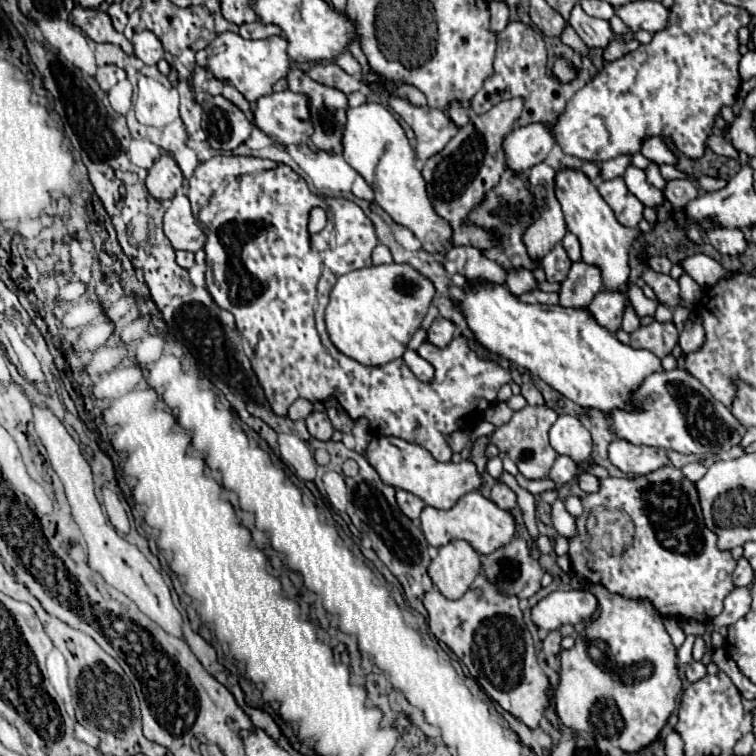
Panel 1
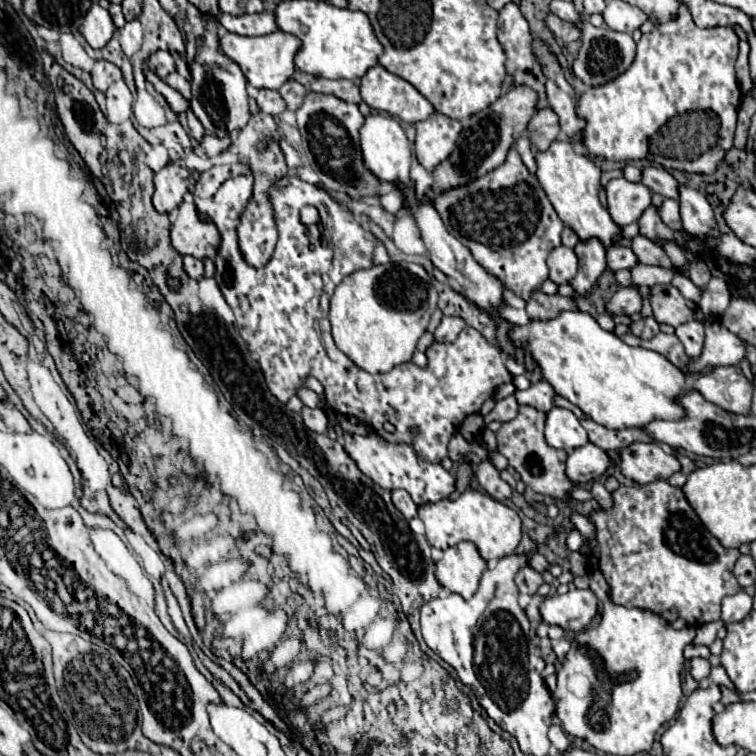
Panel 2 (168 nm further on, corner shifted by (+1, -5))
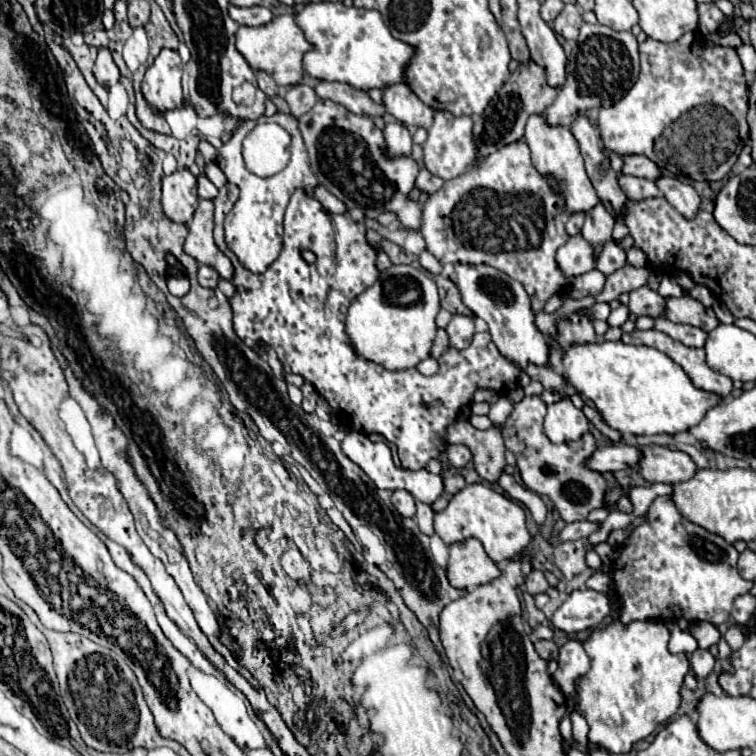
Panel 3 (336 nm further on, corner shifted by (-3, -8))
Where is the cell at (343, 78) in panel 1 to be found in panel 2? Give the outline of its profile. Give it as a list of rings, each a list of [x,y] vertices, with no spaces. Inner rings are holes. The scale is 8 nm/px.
[[[315,78],[311,82],[311,90],[313,92],[321,92],[321,94],[333,94],[345,102],[353,102],[359,104],[361,96],[359,96],[359,88],[351,82],[351,80],[327,80],[327,78]]]

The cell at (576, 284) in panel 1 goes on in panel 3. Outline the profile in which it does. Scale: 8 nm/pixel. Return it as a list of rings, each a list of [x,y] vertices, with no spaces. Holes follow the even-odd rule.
[[[599,203],[585,215],[585,225],[583,225],[583,239],[593,247],[593,257],[601,253],[601,247],[611,241],[611,231],[613,231],[615,219],[605,211],[605,207]]]

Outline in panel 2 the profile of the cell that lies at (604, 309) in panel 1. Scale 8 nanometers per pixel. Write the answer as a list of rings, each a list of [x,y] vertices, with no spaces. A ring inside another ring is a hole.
[[[619,288],[611,300],[607,302],[607,312],[609,314],[623,314],[623,316],[631,316],[635,312],[639,312],[643,306],[643,298],[639,294],[637,288]]]

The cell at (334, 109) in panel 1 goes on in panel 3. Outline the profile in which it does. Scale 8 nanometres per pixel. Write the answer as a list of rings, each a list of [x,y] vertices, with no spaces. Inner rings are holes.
[[[319,99],[309,113],[299,117],[299,129],[309,153],[311,171],[327,191],[345,203],[349,211],[357,209],[371,219],[377,219],[383,211],[395,211],[403,227],[421,227],[419,205],[415,201],[407,201],[407,193],[415,185],[419,167],[411,157],[383,157],[385,139],[371,117],[355,115],[339,103]]]

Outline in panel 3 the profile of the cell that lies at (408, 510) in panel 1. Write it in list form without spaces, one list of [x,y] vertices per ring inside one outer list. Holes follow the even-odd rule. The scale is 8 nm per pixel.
[[[403,489],[393,491],[391,503],[395,505],[395,509],[397,509],[403,517],[413,517],[413,515],[415,515],[415,499],[413,499],[407,491],[403,491]]]

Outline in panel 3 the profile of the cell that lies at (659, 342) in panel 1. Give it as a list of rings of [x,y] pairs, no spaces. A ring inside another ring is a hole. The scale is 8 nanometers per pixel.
[[[649,329],[649,331],[633,331],[633,333],[623,333],[621,337],[623,343],[631,343],[631,345],[647,345],[653,349],[659,349],[661,353],[669,355],[677,365],[683,367],[683,371],[689,375],[689,379],[693,381],[693,385],[697,389],[709,391],[723,397],[729,397],[733,391],[733,381],[713,369],[707,367],[705,363],[705,351],[703,349],[691,349],[685,347],[683,343],[671,339],[669,335],[657,331],[657,329]]]

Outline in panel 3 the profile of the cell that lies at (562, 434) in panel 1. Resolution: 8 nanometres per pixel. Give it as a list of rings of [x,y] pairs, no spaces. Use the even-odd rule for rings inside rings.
[[[569,399],[553,403],[547,407],[545,435],[551,443],[569,443],[581,439],[581,435],[591,433],[589,421],[581,409],[577,409]]]

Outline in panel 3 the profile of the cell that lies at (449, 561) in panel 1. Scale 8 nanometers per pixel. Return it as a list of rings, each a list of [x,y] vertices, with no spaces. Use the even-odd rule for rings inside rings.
[[[467,539],[449,547],[447,579],[453,587],[477,587],[493,581],[495,577],[499,577],[499,569],[477,539]]]

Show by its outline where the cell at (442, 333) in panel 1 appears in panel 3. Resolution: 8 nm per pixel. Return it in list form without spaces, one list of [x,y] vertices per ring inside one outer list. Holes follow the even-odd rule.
[[[453,315],[451,323],[447,325],[449,333],[449,345],[455,349],[465,349],[469,347],[473,339],[473,319],[465,315]]]

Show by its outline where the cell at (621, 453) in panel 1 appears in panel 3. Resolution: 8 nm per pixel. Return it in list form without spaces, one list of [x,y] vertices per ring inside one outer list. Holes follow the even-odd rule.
[[[643,447],[639,473],[647,483],[669,483],[677,485],[695,475],[697,467],[691,457],[683,451],[673,451],[669,447]]]

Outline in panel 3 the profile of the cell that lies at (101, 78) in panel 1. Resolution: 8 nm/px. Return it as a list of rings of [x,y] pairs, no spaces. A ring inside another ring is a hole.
[[[99,49],[99,55],[97,55],[97,61],[95,61],[95,67],[93,67],[93,73],[95,73],[95,79],[99,85],[103,87],[109,87],[117,81],[121,81],[121,73],[109,53],[109,49]]]

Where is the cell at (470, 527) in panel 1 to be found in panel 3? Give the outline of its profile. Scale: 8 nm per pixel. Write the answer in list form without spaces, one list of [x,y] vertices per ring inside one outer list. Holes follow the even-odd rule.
[[[481,483],[467,485],[457,495],[453,495],[445,511],[435,513],[435,533],[441,537],[445,545],[453,545],[469,537],[475,537],[483,543],[487,555],[495,563],[513,559],[531,541],[531,535],[525,527],[525,511],[515,501]]]

